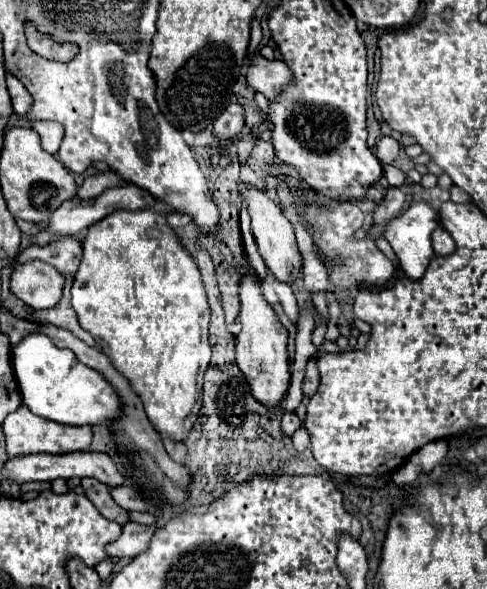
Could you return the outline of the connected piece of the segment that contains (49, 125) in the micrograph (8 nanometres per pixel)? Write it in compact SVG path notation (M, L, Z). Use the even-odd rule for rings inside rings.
M33 121L31 129L39 133L41 137L41 147L49 153L57 153L61 139L63 139L63 127L57 125L55 121Z

